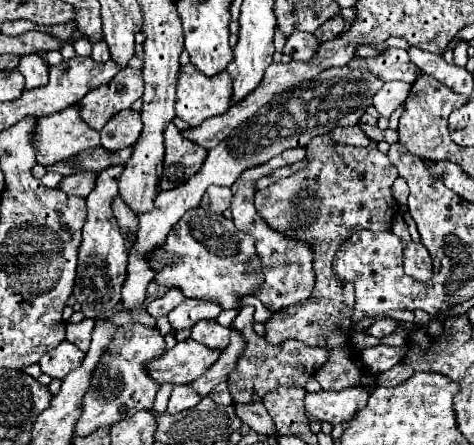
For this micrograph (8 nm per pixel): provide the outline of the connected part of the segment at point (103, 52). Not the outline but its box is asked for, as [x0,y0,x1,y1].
[90,39,110,63]

